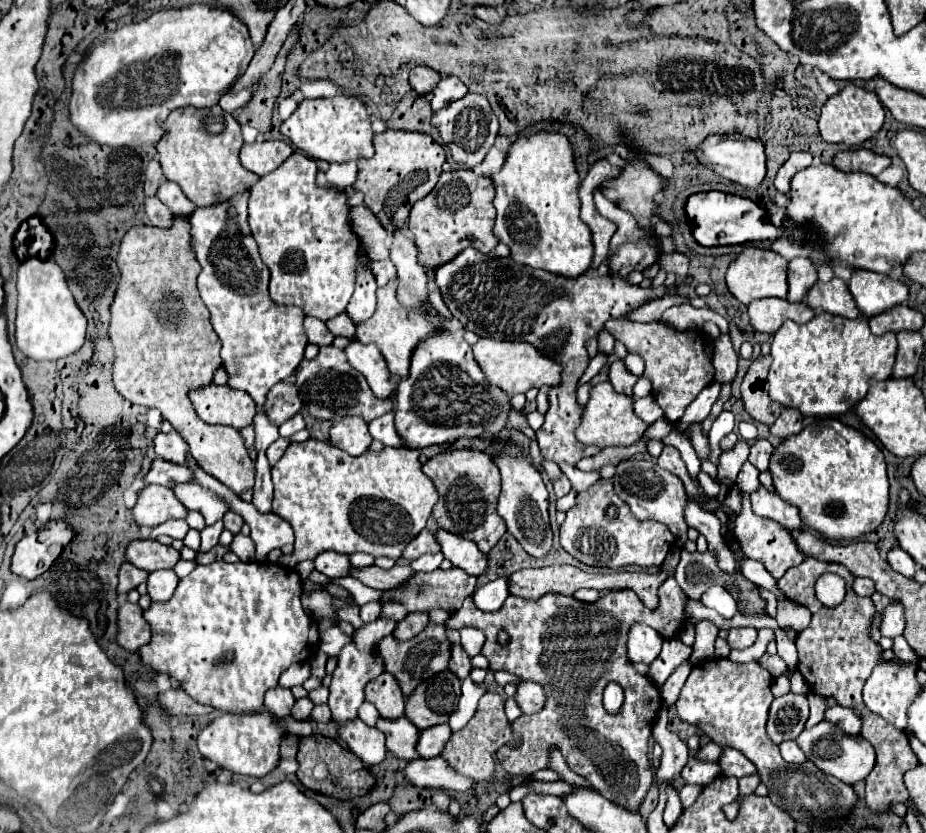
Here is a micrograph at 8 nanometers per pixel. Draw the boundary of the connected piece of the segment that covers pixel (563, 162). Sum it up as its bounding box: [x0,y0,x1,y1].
[490,130,594,278]

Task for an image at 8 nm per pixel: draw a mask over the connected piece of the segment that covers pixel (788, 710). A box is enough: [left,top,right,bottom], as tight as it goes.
[766,692,808,744]

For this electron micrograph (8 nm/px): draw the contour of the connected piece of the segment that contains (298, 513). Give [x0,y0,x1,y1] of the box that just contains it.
[272,440,438,568]

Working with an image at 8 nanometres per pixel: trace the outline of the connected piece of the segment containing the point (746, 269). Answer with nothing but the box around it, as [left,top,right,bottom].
[726,248,788,304]

